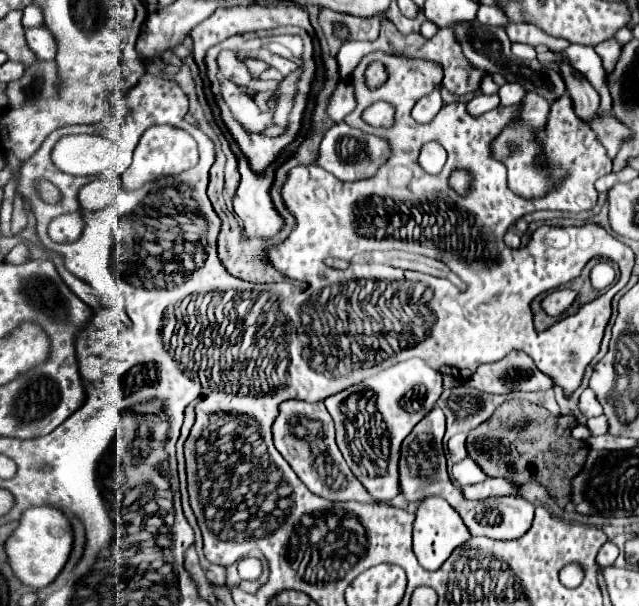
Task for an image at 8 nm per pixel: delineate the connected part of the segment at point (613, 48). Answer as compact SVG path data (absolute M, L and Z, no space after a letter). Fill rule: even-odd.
M611 38L611 40L605 40L603 44L597 44L597 46L595 46L595 52L601 56L607 74L611 74L613 68L615 68L617 58L619 58L619 54L621 54L621 44L619 44L615 38Z

